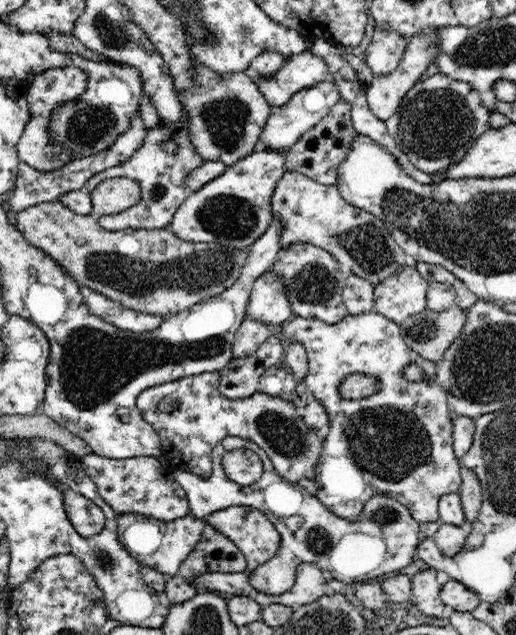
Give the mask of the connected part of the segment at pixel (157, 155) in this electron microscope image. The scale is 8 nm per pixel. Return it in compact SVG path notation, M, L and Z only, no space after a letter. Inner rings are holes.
M184 111L184 115L176 123L165 123L160 120L155 128L150 128L146 133L143 146L140 146L139 150L136 150L124 164L95 174L89 178L83 188L63 194L59 201L73 212L87 216L92 209L90 194L102 180L117 177L132 178L139 183L141 200L123 212L100 216L99 224L110 231L168 228L175 211L189 196L187 185L185 185L186 178L205 162L189 141L187 122L189 122L187 111Z

